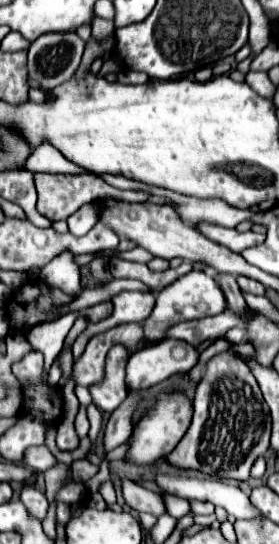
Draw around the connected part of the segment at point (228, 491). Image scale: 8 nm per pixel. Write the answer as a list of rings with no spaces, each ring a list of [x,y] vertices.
[[[158,475],[156,483],[178,497],[184,499],[198,499],[198,501],[210,501],[216,507],[224,507],[234,519],[258,519],[262,517],[256,507],[252,507],[250,499],[234,485],[222,483],[218,477],[208,477],[202,475],[198,477],[188,477],[188,475]]]

